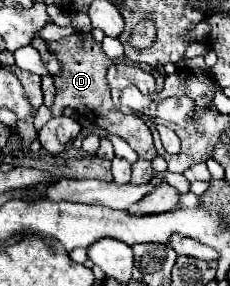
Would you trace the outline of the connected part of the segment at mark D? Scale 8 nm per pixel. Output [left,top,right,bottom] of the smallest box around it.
[47,32,157,184]

